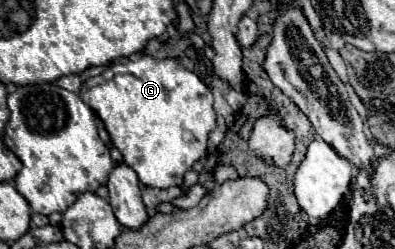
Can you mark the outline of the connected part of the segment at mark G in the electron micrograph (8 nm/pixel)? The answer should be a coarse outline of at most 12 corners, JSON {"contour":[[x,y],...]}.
{"contour":[[139,56],[79,96],[139,182],[181,186],[207,156],[213,94]]}

